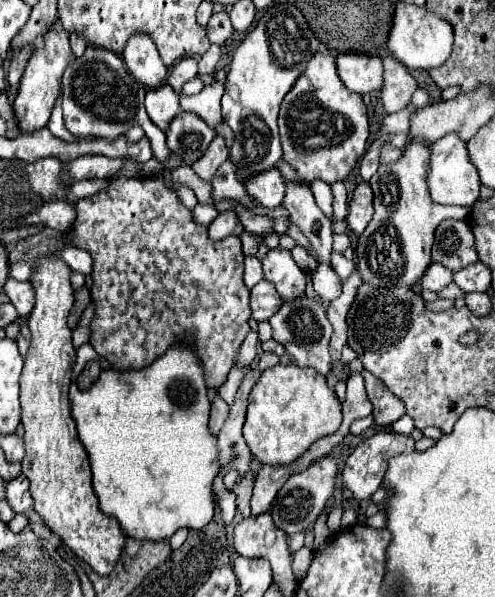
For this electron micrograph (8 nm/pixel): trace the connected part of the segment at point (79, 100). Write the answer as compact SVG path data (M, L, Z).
M88 47L86 53L78 59L74 59L64 75L62 75L62 89L64 89L64 123L66 129L82 139L104 139L108 143L114 143L118 137L126 135L134 125L144 129L145 136L151 141L151 148L156 159L163 164L170 156L170 150L166 144L164 133L150 121L144 97L146 89L134 77L126 71L126 65L120 55Z

